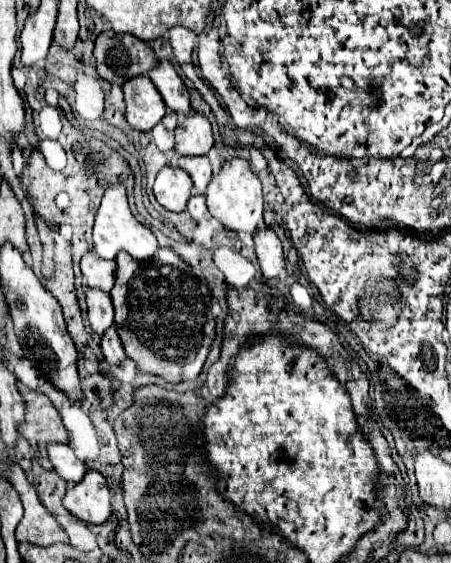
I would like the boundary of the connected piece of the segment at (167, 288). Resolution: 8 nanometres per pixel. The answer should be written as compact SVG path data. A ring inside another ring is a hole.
M160 248L154 258L146 262L138 262L130 258L130 254L120 252L116 256L116 284L110 292L114 310L116 310L116 326L126 356L136 364L138 370L164 378L166 382L184 382L196 380L202 372L202 366L210 354L210 346L216 338L216 322L212 314L212 294L204 278L198 278L192 268L170 248Z

